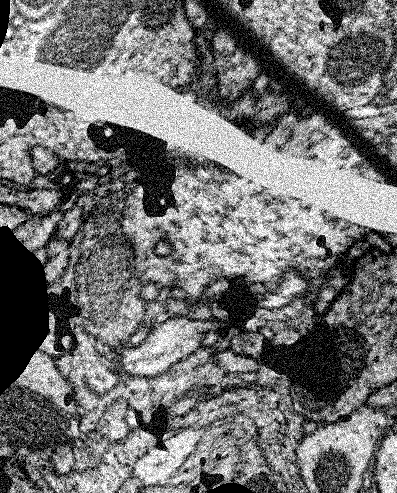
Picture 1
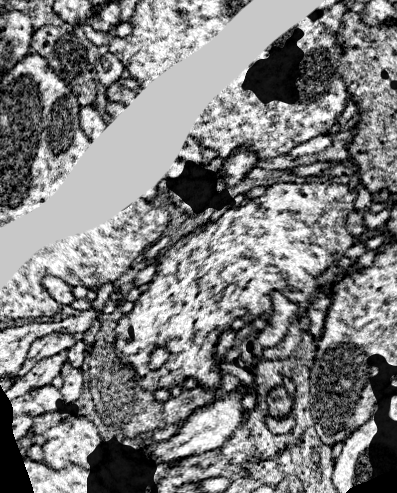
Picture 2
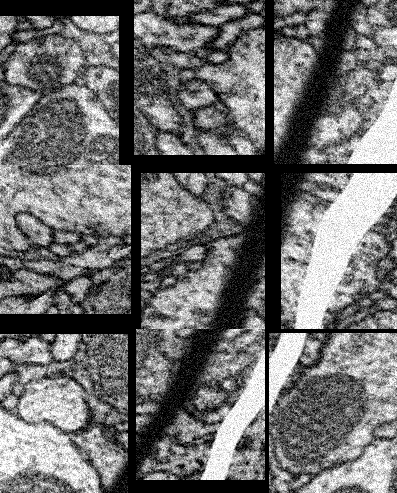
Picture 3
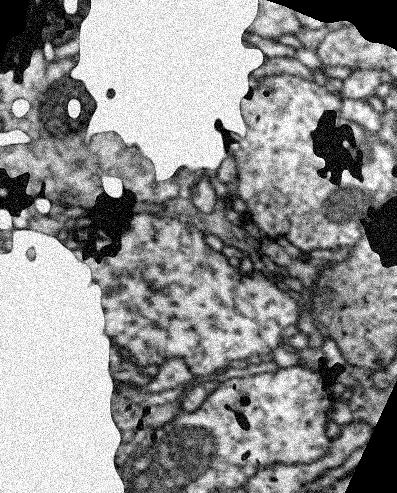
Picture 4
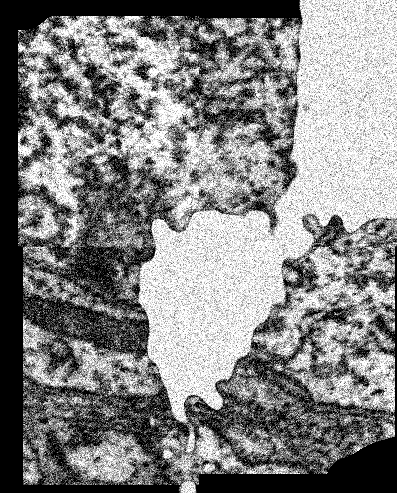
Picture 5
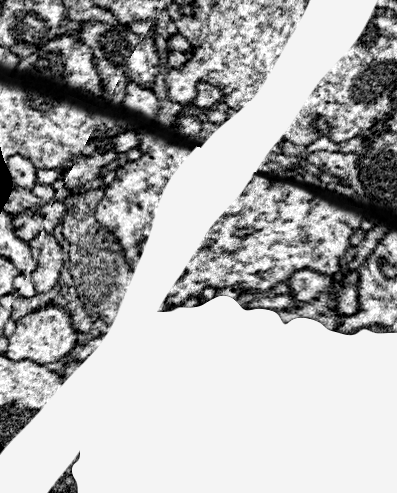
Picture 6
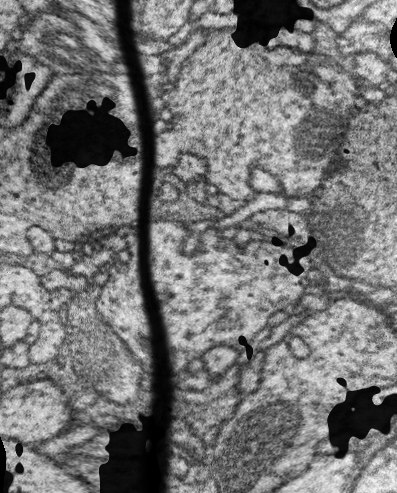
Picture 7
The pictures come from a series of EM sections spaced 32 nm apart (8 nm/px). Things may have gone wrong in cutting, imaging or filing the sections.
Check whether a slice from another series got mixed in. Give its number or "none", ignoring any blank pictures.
5

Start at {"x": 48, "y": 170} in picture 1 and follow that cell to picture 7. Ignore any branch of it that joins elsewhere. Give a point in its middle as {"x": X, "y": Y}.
{"x": 43, "y": 242}

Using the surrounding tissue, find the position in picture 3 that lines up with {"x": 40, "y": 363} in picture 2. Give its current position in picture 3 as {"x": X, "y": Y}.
{"x": 7, "y": 302}

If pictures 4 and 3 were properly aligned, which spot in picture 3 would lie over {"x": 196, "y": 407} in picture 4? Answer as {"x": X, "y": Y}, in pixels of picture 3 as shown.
{"x": 317, "y": 359}

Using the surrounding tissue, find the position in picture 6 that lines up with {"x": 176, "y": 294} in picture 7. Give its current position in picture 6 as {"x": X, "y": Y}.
{"x": 263, "y": 228}

